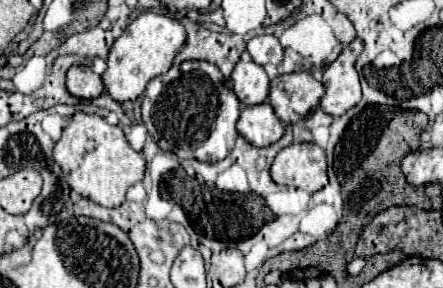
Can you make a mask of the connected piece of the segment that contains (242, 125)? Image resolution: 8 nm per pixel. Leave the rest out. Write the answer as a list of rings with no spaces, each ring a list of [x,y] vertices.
[[[270,103],[244,107],[238,119],[238,133],[256,147],[266,147],[284,135],[282,121],[276,117]]]

